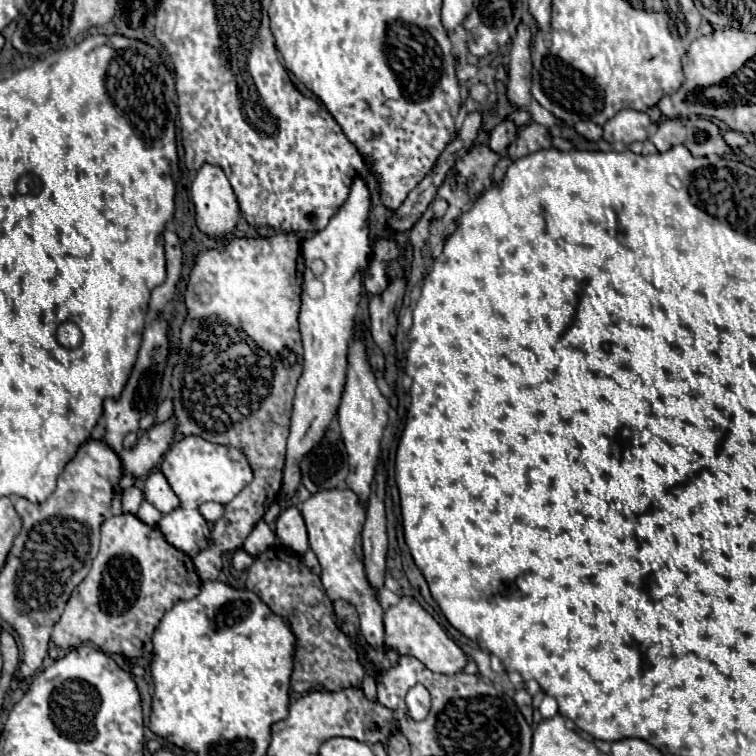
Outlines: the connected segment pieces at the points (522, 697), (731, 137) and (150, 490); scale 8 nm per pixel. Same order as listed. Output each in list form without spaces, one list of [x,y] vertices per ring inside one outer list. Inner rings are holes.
[[[522,688],[522,690],[516,692],[514,702],[516,702],[516,706],[520,708],[520,712],[528,718],[528,722],[532,722],[532,696]]]
[[[724,130],[724,140],[730,144],[730,146],[736,146],[736,148],[744,148],[748,144],[746,136],[740,134],[740,132],[732,132],[732,130]]]
[[[154,472],[154,474],[150,474],[146,478],[144,496],[162,514],[168,514],[168,512],[172,512],[172,510],[176,510],[180,506],[178,496],[170,488],[170,484],[168,484],[168,480],[166,480],[166,476],[162,472]]]

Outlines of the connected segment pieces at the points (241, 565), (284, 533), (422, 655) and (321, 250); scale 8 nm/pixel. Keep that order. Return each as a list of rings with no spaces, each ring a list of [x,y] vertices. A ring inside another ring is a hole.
[[[236,550],[236,554],[234,554],[234,558],[232,558],[232,566],[236,568],[236,570],[246,570],[250,564],[252,564],[252,556],[246,552],[246,550]]]
[[[298,508],[282,510],[276,518],[276,544],[288,552],[304,554],[308,550],[308,532]]]
[[[412,596],[400,598],[398,604],[390,606],[384,612],[384,628],[386,628],[386,646],[396,650],[398,654],[410,654],[418,658],[426,668],[438,674],[456,674],[466,666],[464,652],[446,636],[440,624],[414,600]]]
[[[362,176],[354,178],[350,186],[350,194],[340,210],[330,218],[330,224],[316,232],[312,238],[304,240],[302,256],[306,262],[306,270],[314,260],[324,262],[324,272],[318,280],[324,284],[322,298],[310,298],[306,292],[302,294],[300,308],[300,332],[304,342],[304,370],[298,378],[294,410],[292,410],[292,426],[288,436],[288,456],[284,468],[284,484],[282,494],[292,496],[300,486],[300,470],[296,470],[294,462],[308,454],[308,446],[324,434],[324,426],[330,426],[332,416],[340,406],[340,394],[346,382],[346,348],[352,338],[354,318],[358,312],[360,292],[362,292],[362,274],[370,262],[370,190]]]

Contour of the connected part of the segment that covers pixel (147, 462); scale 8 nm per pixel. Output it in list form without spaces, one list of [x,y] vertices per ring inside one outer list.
[[[174,418],[146,430],[134,448],[122,450],[118,454],[122,462],[122,472],[134,478],[146,478],[160,464],[164,452],[172,442],[174,432],[176,432]]]

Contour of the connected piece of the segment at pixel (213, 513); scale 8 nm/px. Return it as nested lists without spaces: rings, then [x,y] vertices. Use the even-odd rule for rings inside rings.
[[[206,502],[200,506],[200,514],[208,520],[208,522],[214,522],[216,518],[220,518],[220,514],[224,512],[224,506],[222,504],[216,504],[216,502]]]

